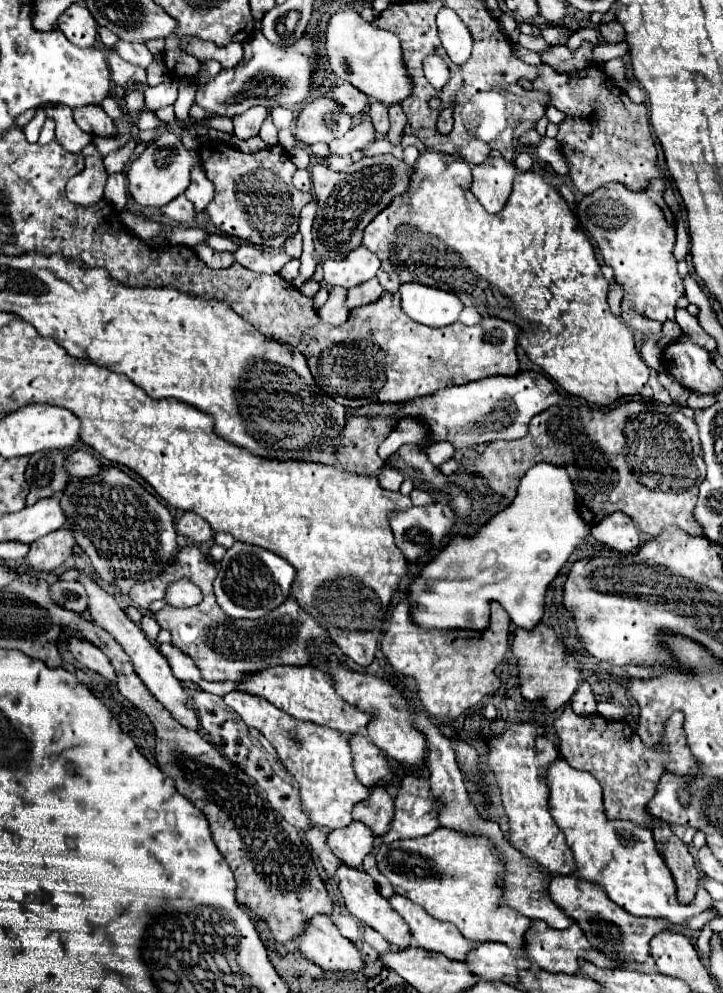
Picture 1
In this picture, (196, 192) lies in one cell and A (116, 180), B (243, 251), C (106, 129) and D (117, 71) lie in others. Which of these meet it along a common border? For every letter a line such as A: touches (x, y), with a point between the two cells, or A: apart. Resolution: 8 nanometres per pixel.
A: apart
B: apart
C: apart
D: apart

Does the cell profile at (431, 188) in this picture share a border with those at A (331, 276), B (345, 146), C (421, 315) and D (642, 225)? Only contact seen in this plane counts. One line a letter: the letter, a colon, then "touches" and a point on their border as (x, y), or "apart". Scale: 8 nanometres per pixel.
A: touches (374, 253)
B: apart
C: touches (437, 288)
D: touches (582, 226)

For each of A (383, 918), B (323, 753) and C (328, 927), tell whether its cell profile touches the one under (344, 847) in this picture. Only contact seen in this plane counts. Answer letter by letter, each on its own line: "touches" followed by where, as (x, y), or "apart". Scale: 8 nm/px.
A: touches (351, 865)
B: touches (342, 827)
C: apart

